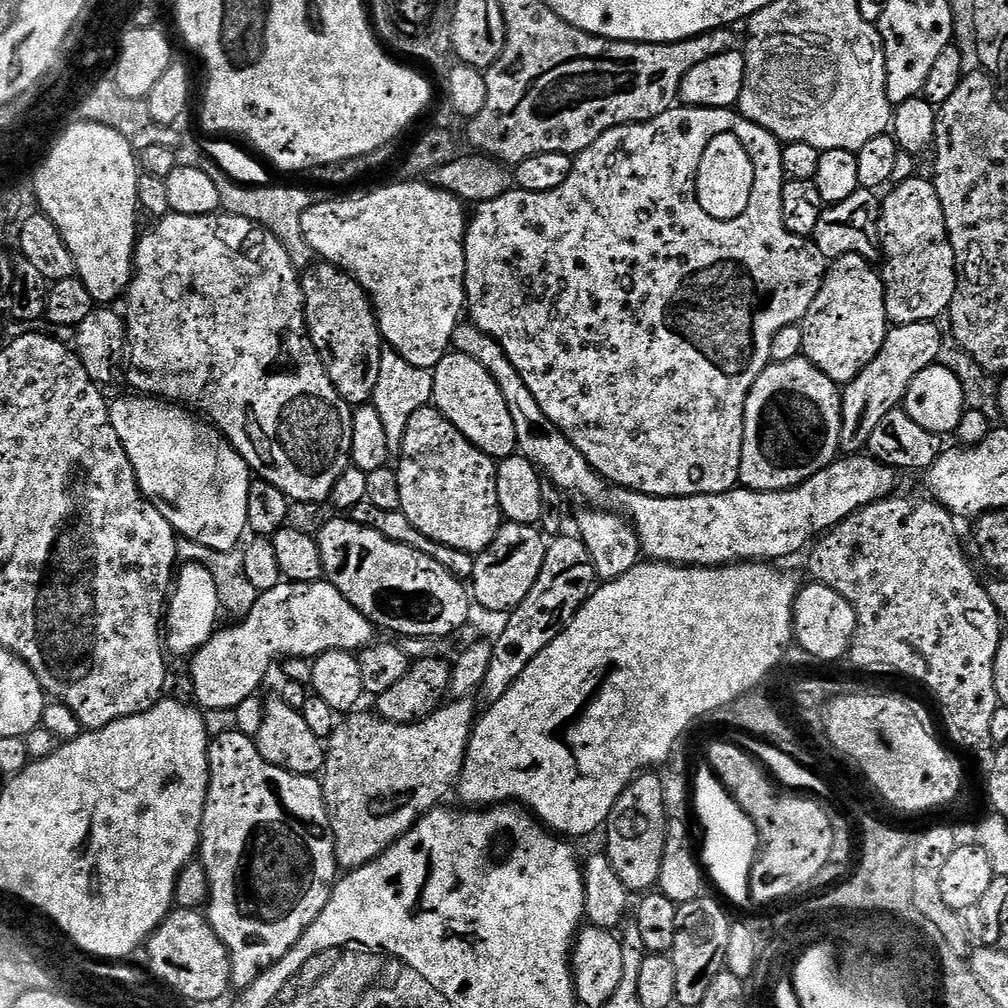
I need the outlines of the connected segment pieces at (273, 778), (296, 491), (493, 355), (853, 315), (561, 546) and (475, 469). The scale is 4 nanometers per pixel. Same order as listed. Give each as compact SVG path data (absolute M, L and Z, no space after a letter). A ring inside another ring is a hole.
M235 730L224 732L221 736L213 735L208 746L208 793L200 831L198 860L204 865L206 874L210 878L206 915L214 934L218 934L218 938L222 938L222 942L230 954L232 988L236 990L249 988L271 964L282 959L296 945L298 938L302 938L302 934L316 921L318 914L322 914L332 893L332 886L338 879L336 839L332 837L332 827L326 810L321 781L316 776L299 776L266 762L266 758L262 758L262 754L256 748L255 739L251 736Z
M172 212L167 216L159 217L155 221L156 224L148 233L141 235L136 241L136 258L134 261L134 271L132 274L132 282L128 285L128 291L126 293L126 301L128 300L128 312L126 311L127 321L127 347L130 349L130 363L126 368L126 377L133 384L137 393L143 394L149 398L159 398L164 402L175 402L181 406L187 406L189 409L195 410L201 417L207 418L215 427L219 428L220 432L226 439L232 444L232 447L236 449L238 455L248 463L249 469L259 479L270 482L274 486L278 486L278 490L282 490L282 494L286 494L289 501L301 500L302 502L310 502L311 504L323 505L325 502L331 501L332 491L334 486L338 482L338 478L342 478L342 474L352 463L352 414L353 409L347 404L346 401L338 394L338 390L334 390L334 382L330 382L330 378L326 374L326 366L322 366L322 358L316 353L316 347L312 345L312 340L308 337L308 323L304 321L304 290L302 287L301 273L294 266L294 262L291 258L286 258L286 264L284 266L276 266L280 268L278 272L234 272L234 262L218 262L216 258L216 248L218 244L230 244L232 246L232 234L236 234L236 248L244 246L244 248L252 248L254 254L260 254L258 250L258 244L264 244L268 242L270 238L275 238L274 234L270 234L270 230L260 227L260 225L250 222L246 218L241 216L230 216L227 214L217 214L215 216L191 216L190 214L178 214Z
M462 322L452 335L452 348L466 354L466 358L474 358L474 362L485 368L494 378L494 382L498 382L498 390L502 390L502 398L506 398L510 418L514 418L514 434L519 455L525 456L562 493L573 492L574 495L589 500L592 503L589 505L597 509L623 516L636 529L641 553L652 562L682 564L694 568L719 568L722 564L737 562L780 562L776 560L784 560L795 552L803 553L813 543L817 534L827 532L828 529L853 516L855 512L870 506L875 500L884 500L897 491L897 469L880 464L867 454L841 455L833 460L830 466L818 470L818 474L814 474L797 488L777 492L751 492L749 488L737 486L731 492L723 492L720 496L647 496L641 492L632 492L629 488L610 486L603 476L599 476L592 469L586 457L564 437L558 425L550 422L546 414L542 414L538 398L530 394L530 386L522 382L522 374L514 370L502 346L498 346L498 342L490 338L490 334L483 332L474 323Z
M840 256L827 265L818 298L802 321L803 355L837 386L848 384L882 350L890 327L884 301L884 282L869 261L860 256Z
M561 534L549 543L546 550L546 558L542 562L542 570L538 573L538 582L534 582L534 587L526 598L514 611L507 613L504 629L500 632L500 637L492 640L492 653L490 654L490 670L486 670L486 678L482 682L478 696L481 701L485 700L485 705L490 706L514 686L514 682L562 634L562 630L578 614L578 610L592 595L598 584L596 567L586 550L586 546L581 542L579 535Z
M429 406L422 410L417 410L417 412L412 415L410 418L410 426L406 426L404 441L400 443L398 459L400 459L400 464L397 463L395 465L395 470L398 474L398 487L402 490L402 506L400 507L400 511L406 514L406 518L410 518L410 522L414 522L414 526L418 526L418 530L422 530L422 534L426 534L426 538L434 538L439 544L454 546L458 550L471 552L473 554L483 552L486 546L490 546L490 542L494 542L496 529L499 528L502 523L502 513L500 511L500 503L498 502L498 490L496 489L497 461L493 459L493 457L487 456L481 448L475 448L436 407Z

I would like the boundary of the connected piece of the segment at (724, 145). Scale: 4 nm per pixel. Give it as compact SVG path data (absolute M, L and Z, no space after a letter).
M720 134L712 138L702 154L696 175L696 193L702 210L716 221L732 221L746 212L753 188L754 164L744 142L734 134Z

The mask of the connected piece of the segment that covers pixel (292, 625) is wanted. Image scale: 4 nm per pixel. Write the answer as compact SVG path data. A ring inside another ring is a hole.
M281 582L274 590L259 593L254 610L233 624L233 628L221 627L190 657L195 703L209 713L231 713L246 698L257 695L266 674L281 658L315 658L323 652L355 653L374 640L372 621L327 582Z

